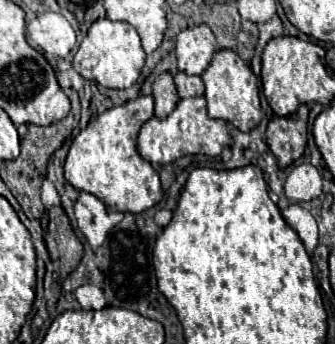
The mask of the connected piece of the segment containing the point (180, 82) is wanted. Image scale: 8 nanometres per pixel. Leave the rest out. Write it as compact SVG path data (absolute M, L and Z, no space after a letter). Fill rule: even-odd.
M178 72L174 76L178 96L180 98L190 98L190 96L204 96L204 82L200 76L190 76L186 72Z

